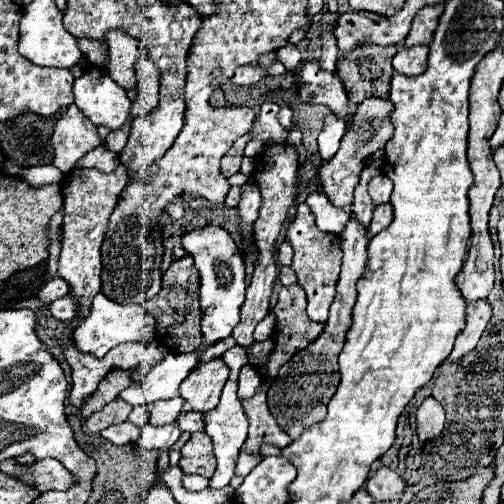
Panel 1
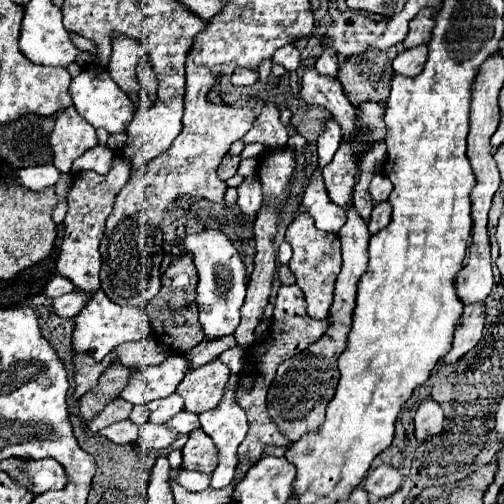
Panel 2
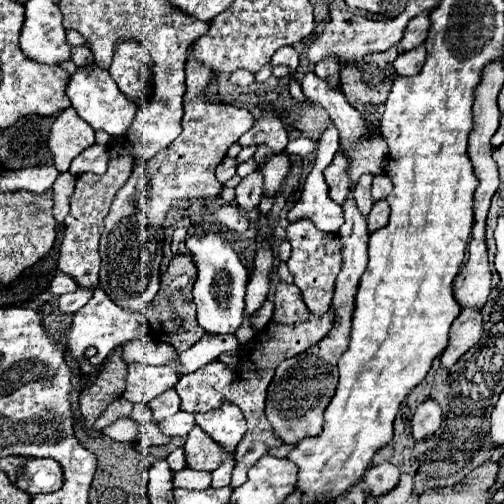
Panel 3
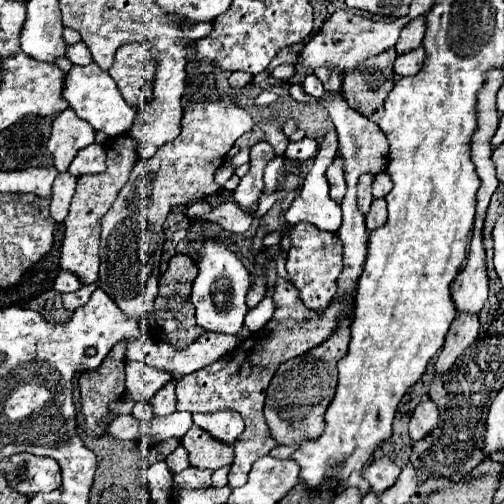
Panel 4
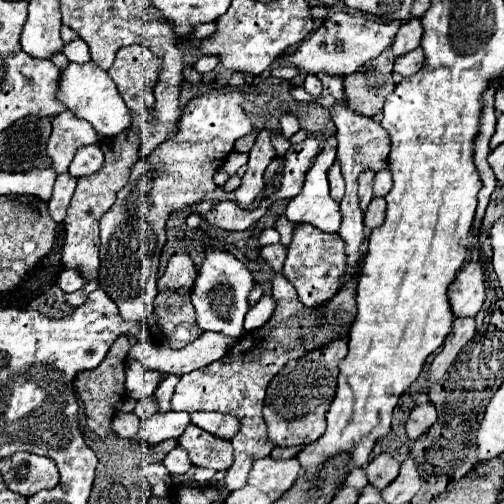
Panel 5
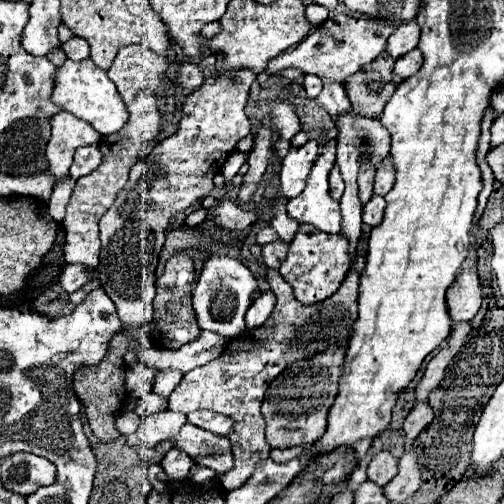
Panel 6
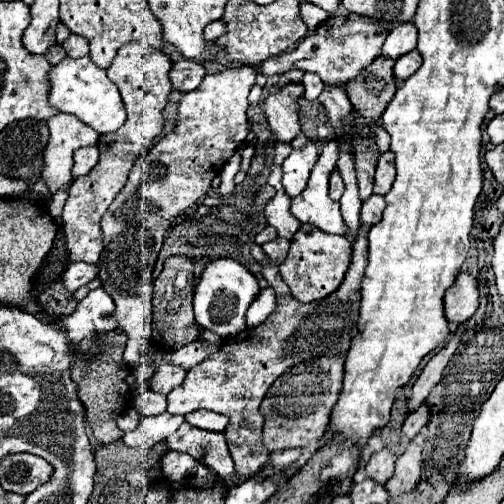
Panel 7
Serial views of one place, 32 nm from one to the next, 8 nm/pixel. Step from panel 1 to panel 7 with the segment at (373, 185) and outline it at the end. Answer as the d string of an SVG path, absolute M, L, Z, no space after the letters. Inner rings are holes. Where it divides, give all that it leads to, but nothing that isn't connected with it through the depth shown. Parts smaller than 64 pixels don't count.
M384 152L376 166L376 180L374 180L374 194L386 194L392 188L396 170L394 170L394 156L392 152Z

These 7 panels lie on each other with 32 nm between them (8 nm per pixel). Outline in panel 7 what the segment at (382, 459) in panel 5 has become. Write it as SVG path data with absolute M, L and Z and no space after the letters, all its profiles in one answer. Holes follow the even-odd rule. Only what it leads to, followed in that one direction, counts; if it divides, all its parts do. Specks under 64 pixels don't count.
M388 448L372 454L366 464L368 478L372 478L378 484L386 484L394 472L394 462L396 462L396 454L392 454Z

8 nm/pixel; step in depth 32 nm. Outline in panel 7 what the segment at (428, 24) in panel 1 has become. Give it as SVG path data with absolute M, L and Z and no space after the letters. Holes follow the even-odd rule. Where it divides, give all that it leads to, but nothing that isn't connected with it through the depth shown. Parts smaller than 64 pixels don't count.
M412 22L408 24L398 24L396 28L390 30L388 40L382 46L382 56L386 58L400 58L408 52L412 52L416 48L418 36L416 36L416 28Z

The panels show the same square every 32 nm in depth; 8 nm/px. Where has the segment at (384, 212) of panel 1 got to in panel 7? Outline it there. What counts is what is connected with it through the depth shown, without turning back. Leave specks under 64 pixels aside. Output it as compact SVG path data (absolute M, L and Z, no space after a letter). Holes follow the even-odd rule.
M372 194L368 200L364 200L364 202L362 202L362 210L360 210L360 222L362 222L362 224L366 224L366 226L374 226L376 222L380 222L384 208L386 208L384 196Z

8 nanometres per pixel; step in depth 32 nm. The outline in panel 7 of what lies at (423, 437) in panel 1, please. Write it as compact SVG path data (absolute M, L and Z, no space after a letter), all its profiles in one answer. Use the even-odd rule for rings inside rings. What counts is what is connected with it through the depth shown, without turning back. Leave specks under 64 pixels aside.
M422 404L418 410L414 410L414 412L410 412L410 414L406 416L406 420L404 420L404 424L402 424L402 432L404 432L408 438L414 438L414 436L422 430L422 426L428 422L428 418L430 418L430 410L428 410L426 404Z

